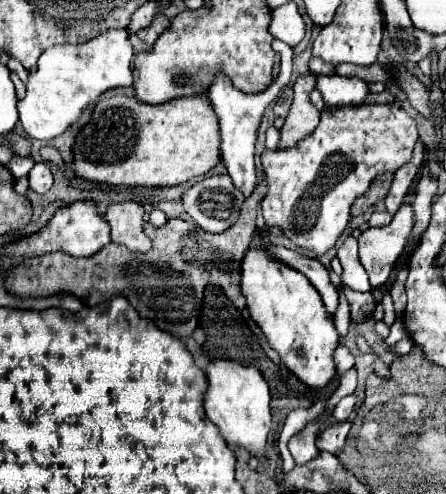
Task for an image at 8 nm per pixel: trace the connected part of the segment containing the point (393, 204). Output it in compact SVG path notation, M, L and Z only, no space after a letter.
M417 142L413 158L407 164L403 164L403 168L399 168L393 176L393 184L391 184L391 190L389 190L389 212L393 212L393 215L399 210L403 196L411 188L421 164L423 164L423 144Z

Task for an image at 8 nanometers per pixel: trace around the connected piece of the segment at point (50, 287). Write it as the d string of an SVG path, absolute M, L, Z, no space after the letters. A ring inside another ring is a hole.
M261 174L253 194L243 202L239 220L221 234L211 234L193 222L171 218L163 226L145 226L153 248L149 252L131 252L119 244L107 244L91 258L73 258L63 252L29 258L11 268L5 278L5 290L17 298L45 298L53 294L73 294L87 306L97 306L113 296L125 296L141 318L153 320L157 328L173 336L189 336L197 326L191 326L191 302L199 302L207 282L221 286L227 298L239 308L245 308L241 292L241 260L251 246L251 234L257 232L257 206L267 196L267 178ZM207 256L215 256L215 264L207 264Z

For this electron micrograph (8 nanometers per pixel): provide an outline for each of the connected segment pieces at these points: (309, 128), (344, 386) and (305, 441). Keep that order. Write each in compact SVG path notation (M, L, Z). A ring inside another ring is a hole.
M305 74L299 76L293 90L295 90L295 98L291 104L291 112L281 128L281 140L277 144L277 148L291 148L297 142L301 142L303 138L307 138L319 124L319 110L315 110L315 106L311 106L309 102L309 90L315 88L315 74Z
M353 366L353 368L347 370L347 374L343 376L343 382L341 382L341 386L337 388L337 392L329 398L329 402L327 402L327 414L333 412L333 406L335 406L343 396L355 392L355 388L357 388L357 368Z
M309 422L301 430L301 434L297 434L297 436L293 436L293 440L289 440L289 452L297 464L307 464L309 460L313 460L319 454L317 446L315 446L315 436L325 426L327 426L325 422Z

